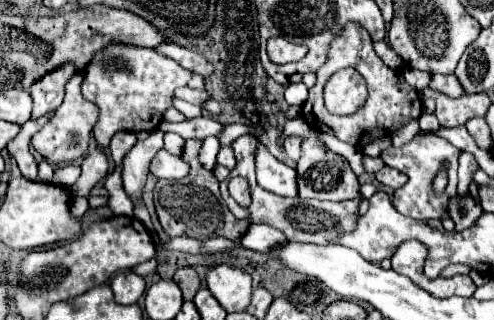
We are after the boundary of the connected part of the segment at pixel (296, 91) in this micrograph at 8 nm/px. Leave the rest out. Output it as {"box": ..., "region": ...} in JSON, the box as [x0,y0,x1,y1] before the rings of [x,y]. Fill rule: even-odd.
{"box":[285,82,307,106],"region":[[[303,82],[287,86],[287,90],[285,90],[285,100],[287,100],[287,104],[291,104],[291,106],[301,106],[301,104],[307,100],[307,86],[305,86]]]}

